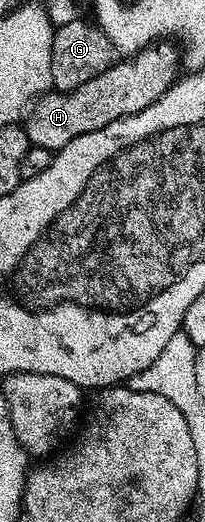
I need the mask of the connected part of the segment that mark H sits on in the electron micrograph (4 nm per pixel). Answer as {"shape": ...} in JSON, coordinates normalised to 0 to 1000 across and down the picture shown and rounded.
{"shape":[[[771,77],[624,113],[576,115],[463,144],[463,151],[424,151],[405,167],[366,167],[337,178],[224,174],[195,180],[112,224],[112,245],[146,278],[244,289],[302,285],[346,274],[346,266],[385,266],[385,259],[483,251],[522,236],[561,236],[756,197],[844,161],[863,144],[854,125],[863,109],[873,117],[873,102],[844,96],[844,86],[839,77]]]}

